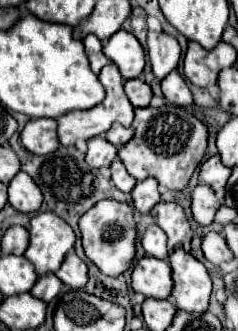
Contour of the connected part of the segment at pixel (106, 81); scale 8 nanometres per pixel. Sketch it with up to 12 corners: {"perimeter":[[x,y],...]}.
{"perimeter":[[115,64],[99,74],[107,90],[99,106],[57,118],[59,142],[73,146],[131,126],[133,106]]}

